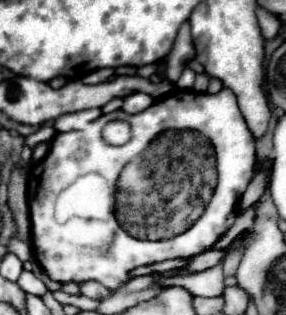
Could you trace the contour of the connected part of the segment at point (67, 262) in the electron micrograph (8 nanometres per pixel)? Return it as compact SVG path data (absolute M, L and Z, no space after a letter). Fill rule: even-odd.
M222 89L216 95L208 95L208 93L172 95L154 101L148 109L136 115L128 115L122 109L118 109L114 113L98 117L96 121L88 123L88 127L80 131L56 133L46 159L42 159L42 163L32 165L28 173L28 205L30 205L30 221L32 221L32 247L34 247L36 261L54 281L82 283L94 279L108 289L116 289L130 279L128 273L134 267L152 265L176 257L194 257L210 249L218 241L218 237L222 237L234 225L240 213L238 203L250 179L254 177L254 163L256 163L254 135L246 127L236 97L230 89ZM112 119L130 123L132 139L126 145L114 147L104 143L102 127ZM166 129L192 129L210 139L216 153L218 183L208 207L188 231L172 239L142 241L128 235L116 221L114 208L116 183L122 167L128 161L132 161L136 155L140 155L148 147L148 143ZM62 193L72 193L68 195L68 199L72 197L74 207L76 205L80 207L76 209L80 213L76 213L64 223L60 223L56 217L56 207L58 201L62 203ZM92 197L94 197L94 213L88 215L96 219L86 219L84 213L86 199L92 201ZM108 199L112 199L112 213L108 219L104 219L104 213L96 213L98 209L96 205L102 205L104 209L104 201Z

